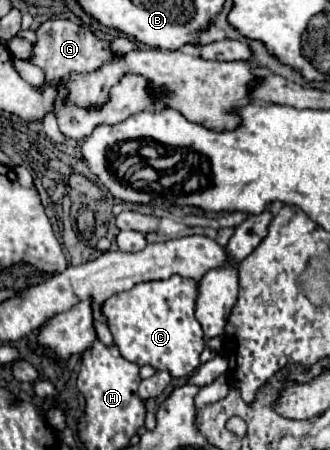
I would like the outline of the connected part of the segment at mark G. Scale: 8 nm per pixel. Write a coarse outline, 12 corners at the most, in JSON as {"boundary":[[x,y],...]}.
{"boundary":[[69,20],[39,26],[31,62],[47,82],[115,56]]}

